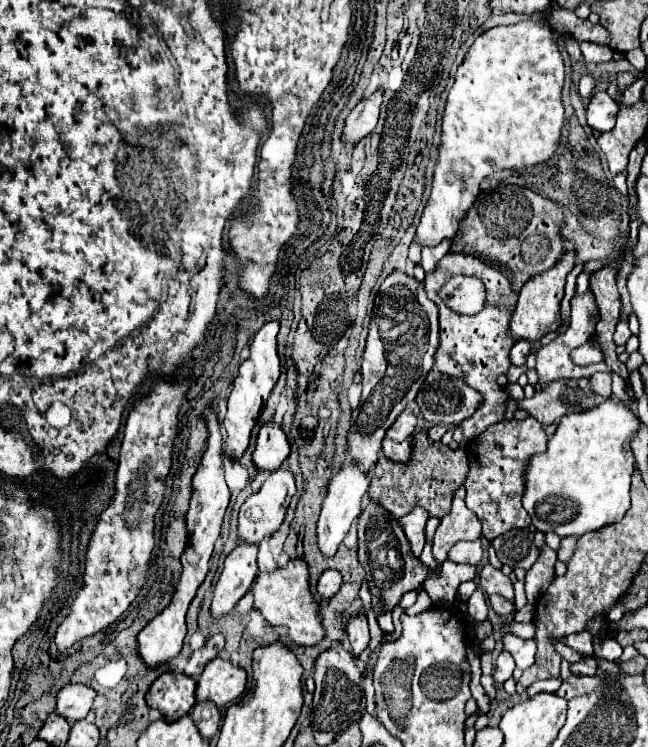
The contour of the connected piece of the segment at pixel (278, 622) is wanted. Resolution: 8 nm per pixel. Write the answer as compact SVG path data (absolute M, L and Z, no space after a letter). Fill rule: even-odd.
M302 558L290 560L284 568L278 568L268 574L260 574L256 584L252 586L254 592L254 608L262 612L262 616L272 626L286 626L290 630L290 638L300 646L314 646L324 640L326 632L322 628L322 620L318 616L320 602L310 592L310 572L308 564Z

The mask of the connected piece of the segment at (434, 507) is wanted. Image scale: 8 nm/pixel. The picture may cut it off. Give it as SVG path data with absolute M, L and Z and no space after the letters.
M426 430L414 436L414 456L406 468L398 468L398 464L390 464L390 460L380 458L370 474L370 498L378 500L392 516L402 518L416 506L426 508L432 516L446 516L450 512L454 492L466 482L468 474L468 456L462 448L450 450L442 442L432 442L426 436Z

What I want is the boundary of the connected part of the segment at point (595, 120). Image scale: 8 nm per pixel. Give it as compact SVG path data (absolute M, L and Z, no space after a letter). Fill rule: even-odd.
M596 92L586 108L588 126L598 132L610 132L616 124L616 114L618 104L606 92Z

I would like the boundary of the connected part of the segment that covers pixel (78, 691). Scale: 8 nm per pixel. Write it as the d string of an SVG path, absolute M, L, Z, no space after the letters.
M68 684L58 694L58 708L56 712L64 716L70 724L82 720L92 710L92 700L96 692L84 684Z

